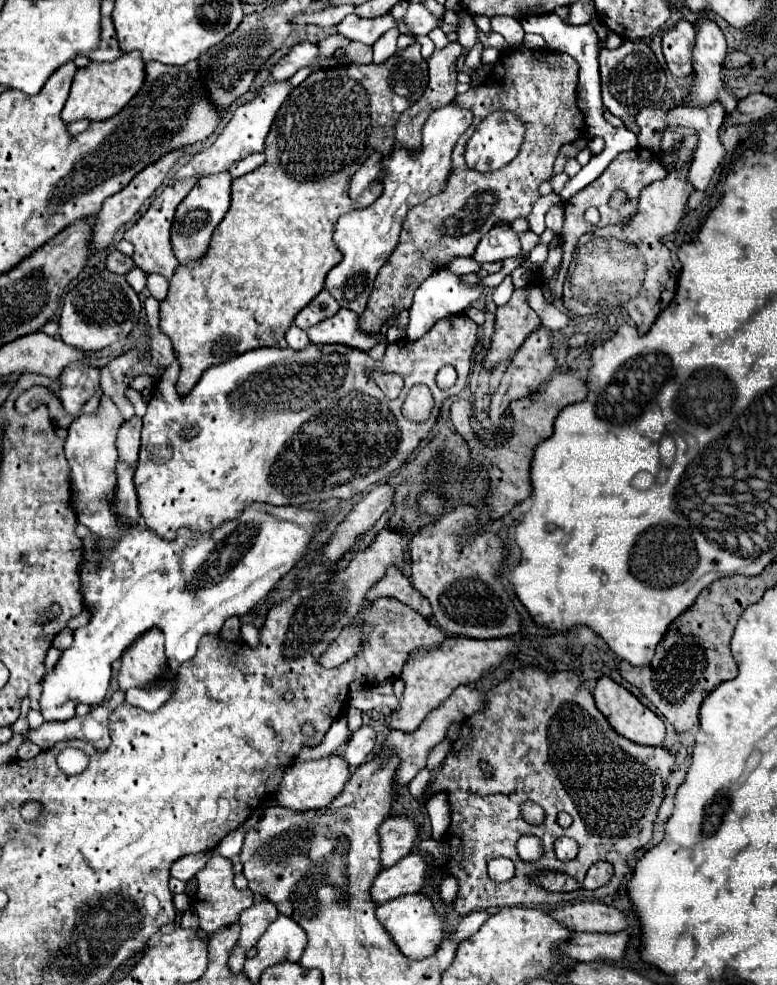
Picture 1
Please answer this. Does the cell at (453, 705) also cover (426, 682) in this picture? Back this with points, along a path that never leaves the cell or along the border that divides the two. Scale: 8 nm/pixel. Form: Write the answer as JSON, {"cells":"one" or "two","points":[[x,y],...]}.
{"cells":"two","points":[[392,730],[399,730],[406,734],[414,733],[427,718],[427,715],[433,709],[439,707],[457,687],[471,685]]}

